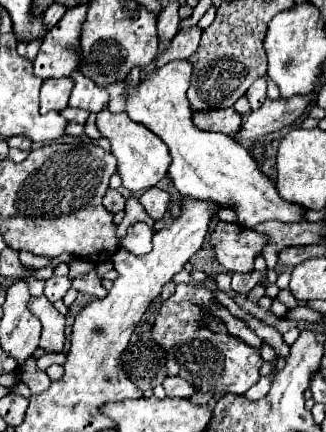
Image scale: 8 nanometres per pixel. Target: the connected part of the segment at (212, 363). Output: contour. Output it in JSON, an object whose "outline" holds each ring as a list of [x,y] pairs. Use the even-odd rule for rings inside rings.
{"outline":[[[178,285],[176,293],[162,303],[156,315],[152,339],[160,343],[168,353],[166,367],[170,375],[190,381],[198,391],[244,395],[254,383],[258,383],[258,369],[264,361],[260,357],[260,351],[246,345],[242,339],[198,327],[198,319],[210,313],[212,303],[216,303],[216,299],[210,289]]]}

